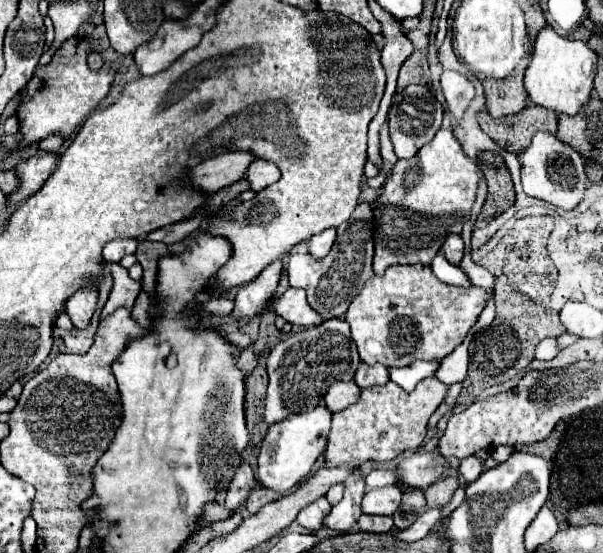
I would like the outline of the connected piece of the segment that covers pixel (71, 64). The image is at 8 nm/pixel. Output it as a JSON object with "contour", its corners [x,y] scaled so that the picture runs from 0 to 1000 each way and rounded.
{"contour":[[[123,65],[113,69],[90,98],[86,112],[73,123],[63,123],[53,137],[53,145],[43,156],[43,166],[33,170],[33,195],[27,199],[30,206],[30,221],[36,231],[36,264],[53,260],[53,257],[66,257],[83,242],[106,242],[106,250],[116,250],[119,239],[126,235],[126,228],[136,221],[136,213],[153,203],[163,184],[179,170],[182,152],[189,145],[189,127],[169,123],[163,130],[149,127],[143,116],[143,105],[149,98],[149,80],[146,72]]]}

